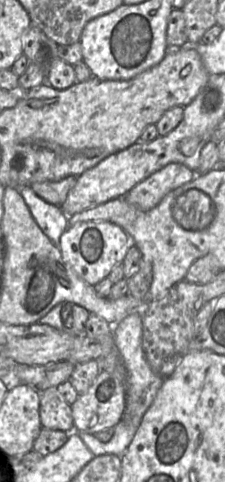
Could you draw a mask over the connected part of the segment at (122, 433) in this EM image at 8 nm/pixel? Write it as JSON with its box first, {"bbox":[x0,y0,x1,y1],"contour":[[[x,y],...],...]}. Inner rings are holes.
{"bbox":[77,312,164,456],"contour":[[[133,312],[126,316],[117,325],[113,325],[115,333],[116,345],[124,359],[127,369],[127,393],[126,393],[126,408],[121,421],[114,427],[115,432],[111,440],[107,443],[101,442],[95,435],[77,432],[95,456],[101,455],[117,455],[122,456],[130,443],[132,442],[146,411],[153,403],[159,389],[161,388],[164,378],[156,375],[145,356],[142,347],[142,319],[141,312]]]}

